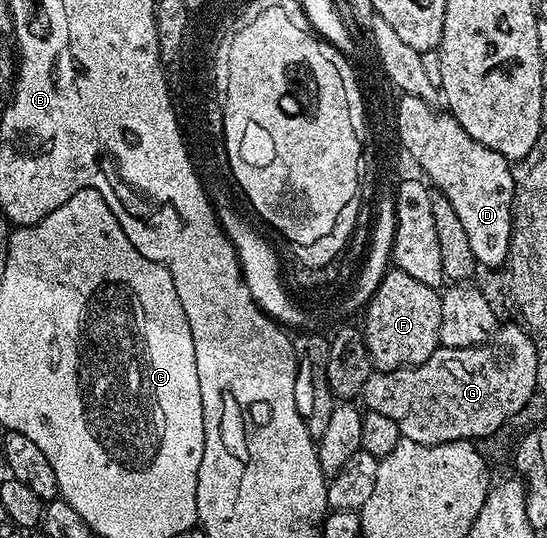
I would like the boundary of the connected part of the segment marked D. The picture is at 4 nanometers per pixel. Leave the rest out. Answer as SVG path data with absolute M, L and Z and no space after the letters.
M417 96L416 102L411 106L400 106L400 131L405 131L404 141L411 149L410 155L421 169L424 167L423 175L444 192L450 205L454 206L454 211L466 230L467 241L470 242L477 265L488 270L501 267L502 262L508 259L508 247L512 241L512 197L516 190L513 165L501 152L495 152L493 148L487 148L485 144L472 138L453 118L451 112L439 112L435 103L425 102L421 96Z

